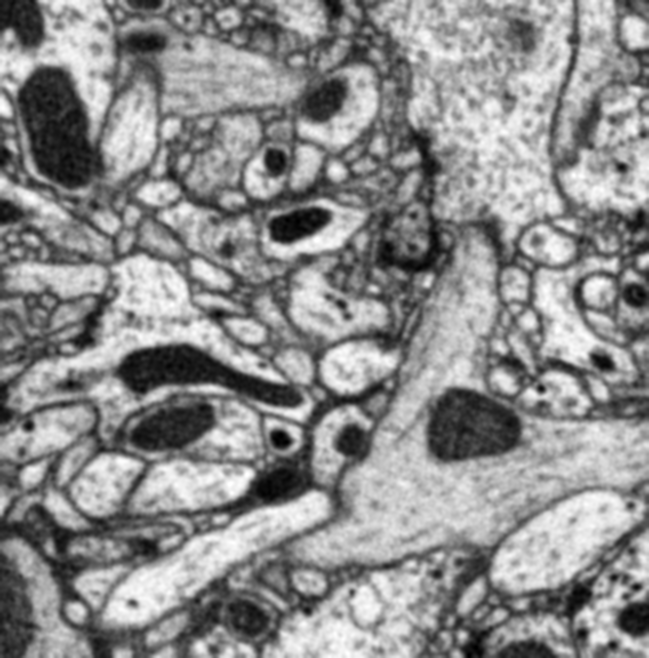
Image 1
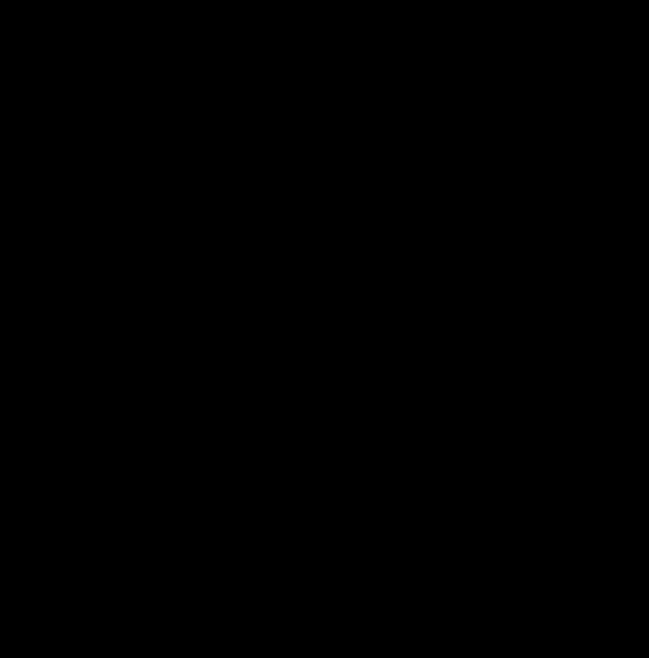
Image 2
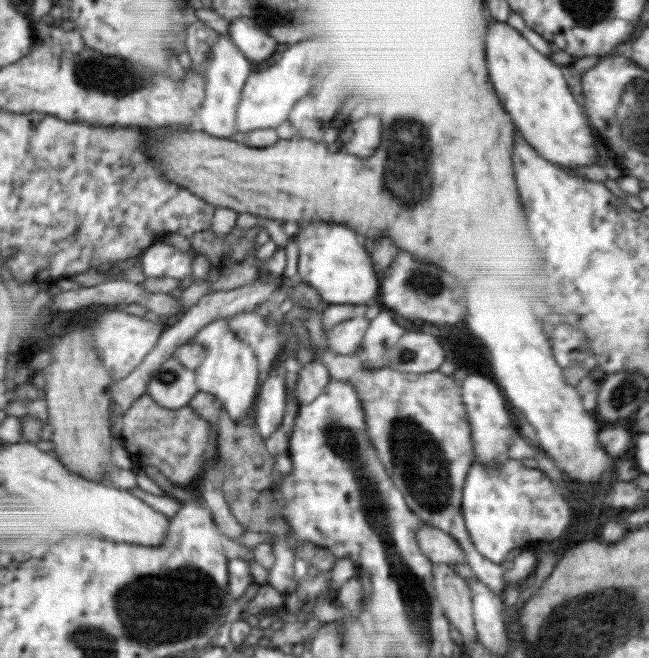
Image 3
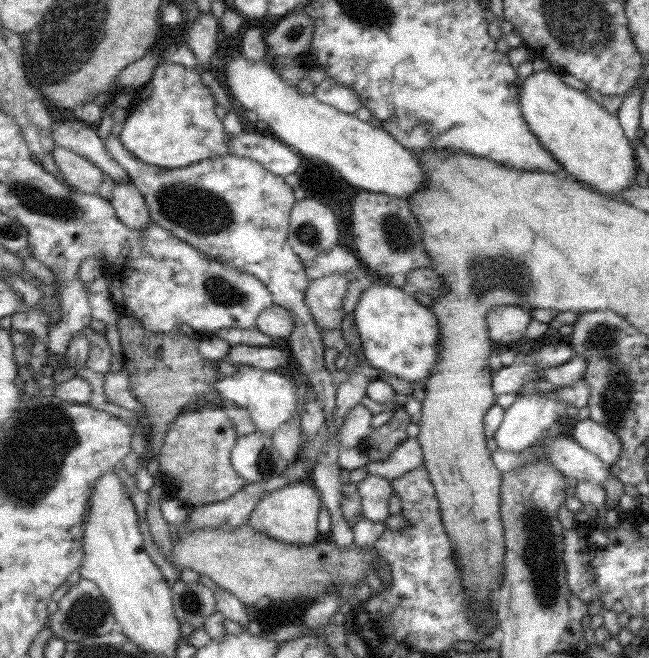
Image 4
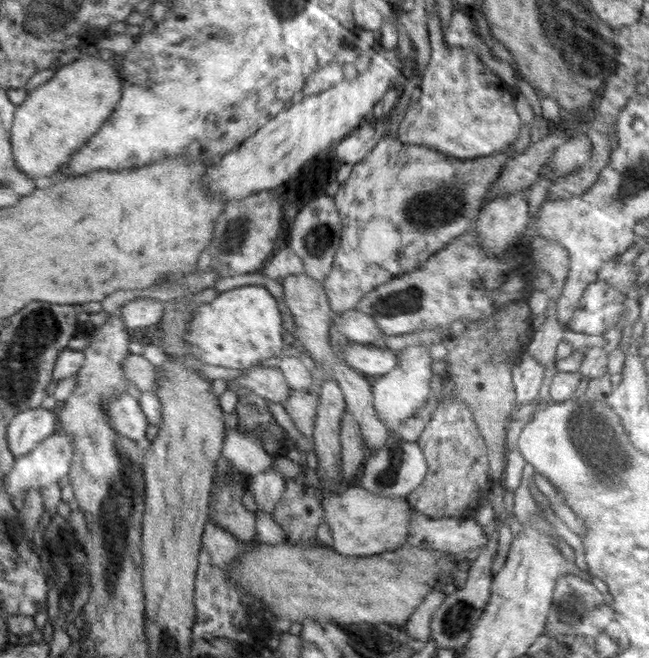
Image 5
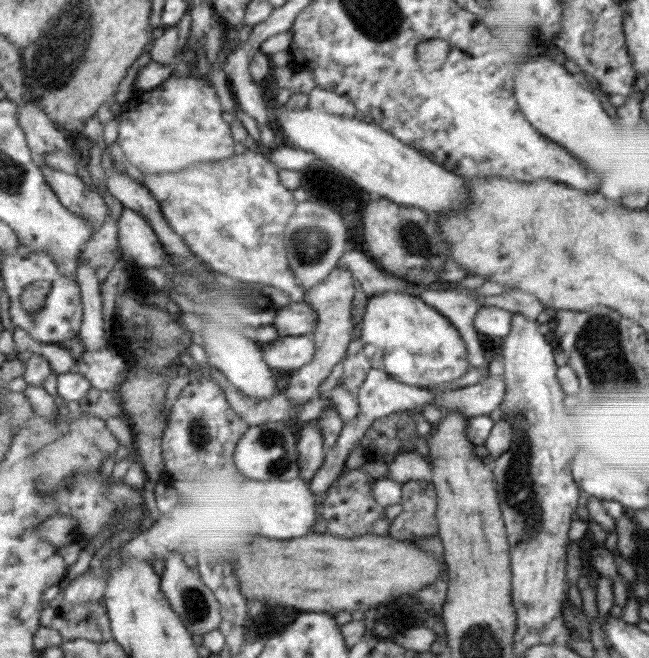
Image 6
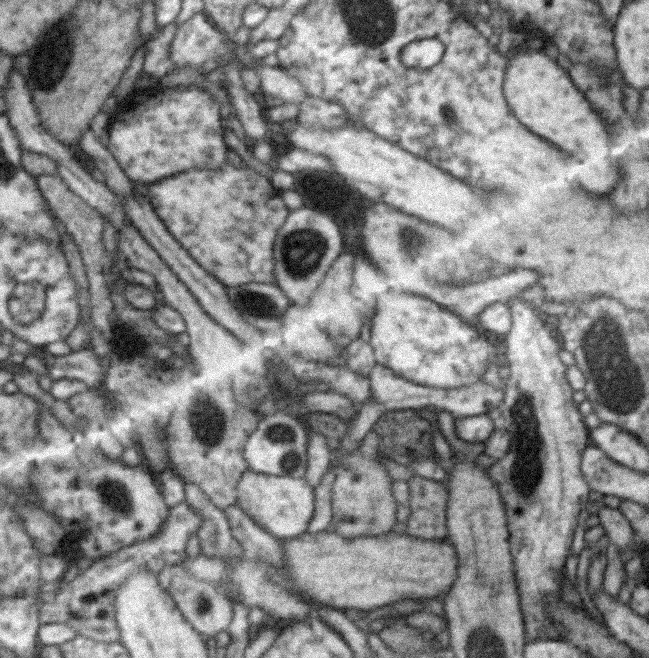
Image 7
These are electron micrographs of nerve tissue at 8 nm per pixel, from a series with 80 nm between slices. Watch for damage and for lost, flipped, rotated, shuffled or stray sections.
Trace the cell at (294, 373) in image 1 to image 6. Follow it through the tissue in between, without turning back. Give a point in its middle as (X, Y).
(331, 298)

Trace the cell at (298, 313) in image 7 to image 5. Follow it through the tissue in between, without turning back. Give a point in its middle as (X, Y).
(358, 326)

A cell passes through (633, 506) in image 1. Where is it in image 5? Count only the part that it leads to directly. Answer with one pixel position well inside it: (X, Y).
(56, 118)

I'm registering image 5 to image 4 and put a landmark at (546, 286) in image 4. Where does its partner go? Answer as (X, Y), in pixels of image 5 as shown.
(99, 281)

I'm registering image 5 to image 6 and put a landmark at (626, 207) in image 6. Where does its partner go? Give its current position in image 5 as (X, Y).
(18, 204)

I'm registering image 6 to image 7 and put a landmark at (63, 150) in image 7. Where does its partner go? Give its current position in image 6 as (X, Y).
(69, 147)

